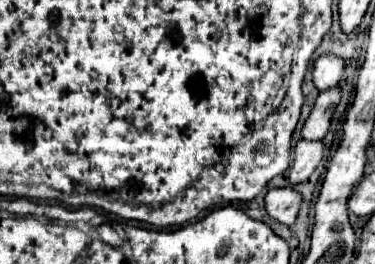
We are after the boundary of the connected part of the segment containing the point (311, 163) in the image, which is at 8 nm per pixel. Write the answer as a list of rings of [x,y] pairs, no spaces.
[[[298,140],[296,148],[294,148],[294,162],[292,162],[292,168],[288,172],[290,184],[300,184],[300,182],[308,180],[308,176],[320,164],[322,154],[324,154],[324,148],[322,148],[320,140],[318,142]]]

